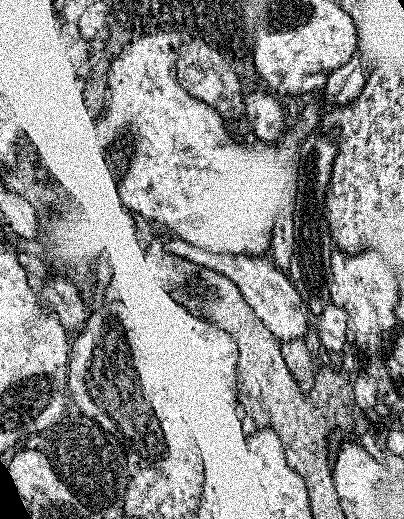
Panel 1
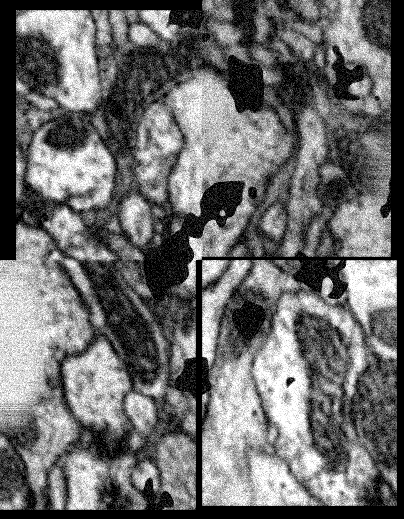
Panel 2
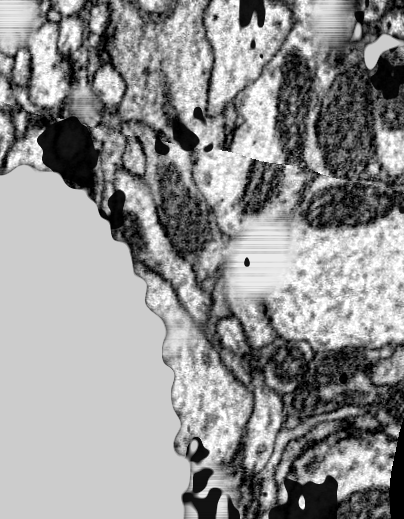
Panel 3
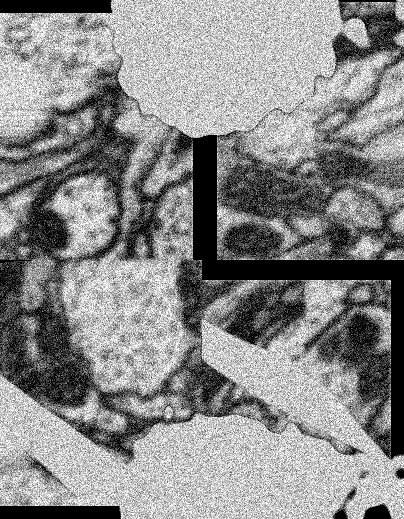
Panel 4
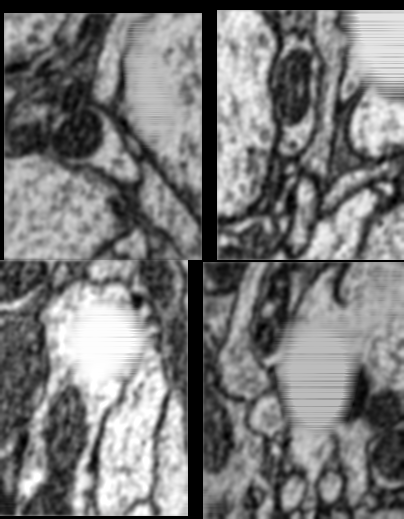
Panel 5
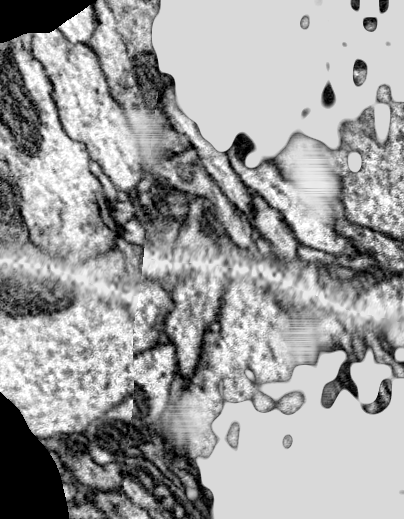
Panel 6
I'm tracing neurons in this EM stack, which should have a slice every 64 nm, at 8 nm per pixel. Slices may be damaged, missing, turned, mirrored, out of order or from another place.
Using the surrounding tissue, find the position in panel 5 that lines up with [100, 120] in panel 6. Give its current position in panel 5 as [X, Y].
[142, 415]

